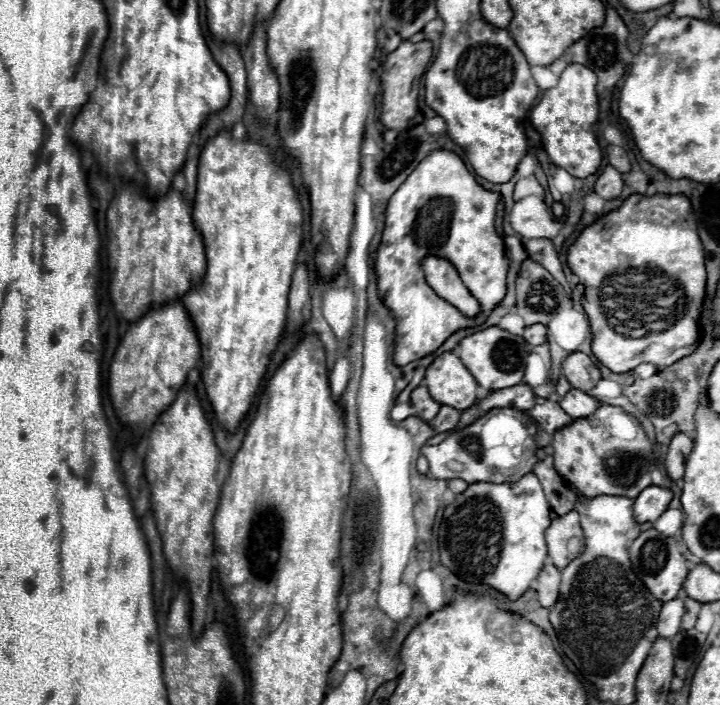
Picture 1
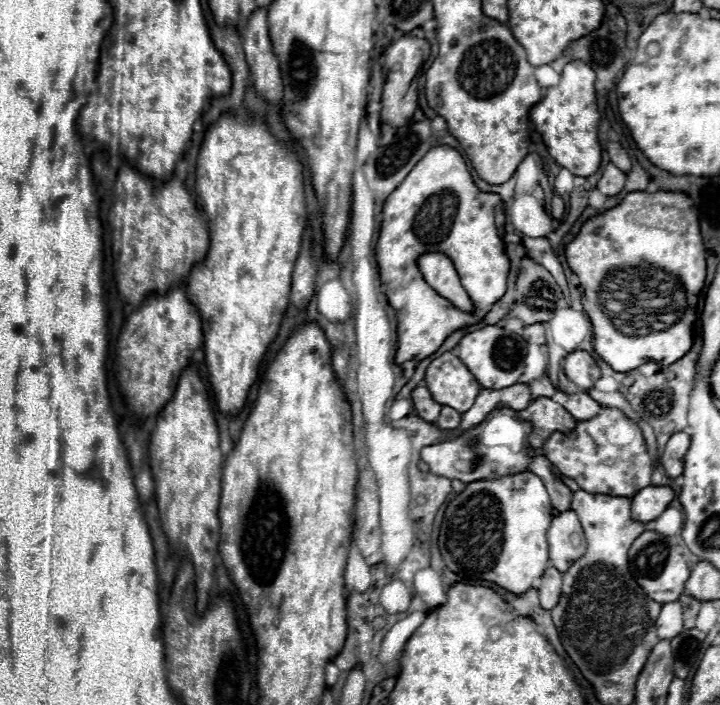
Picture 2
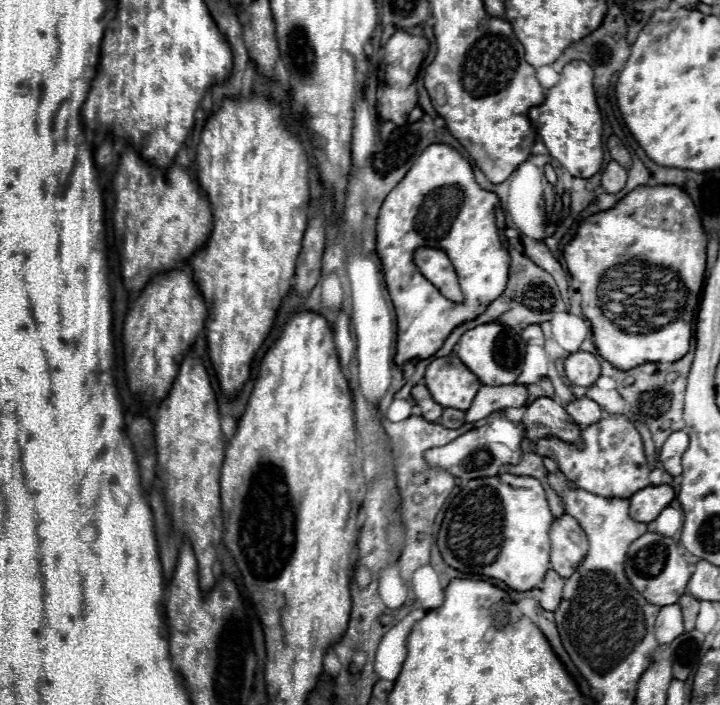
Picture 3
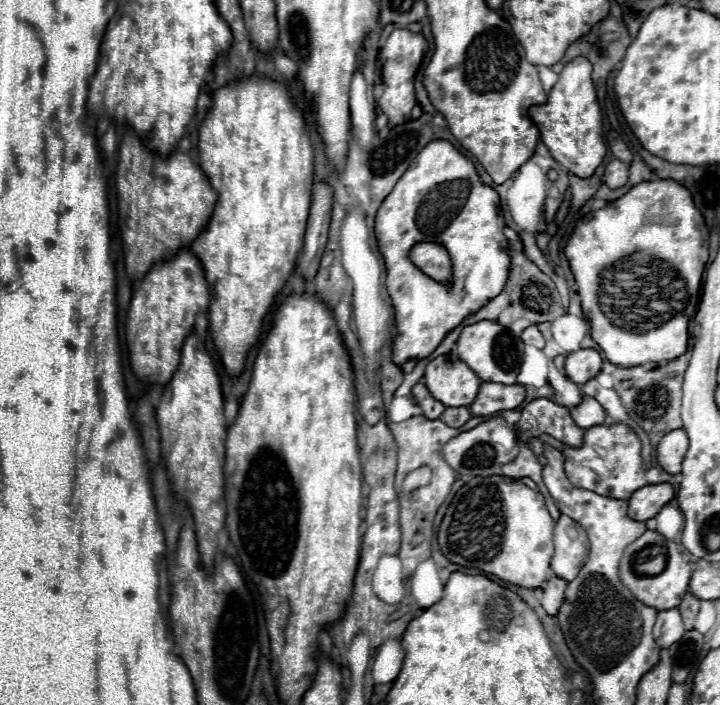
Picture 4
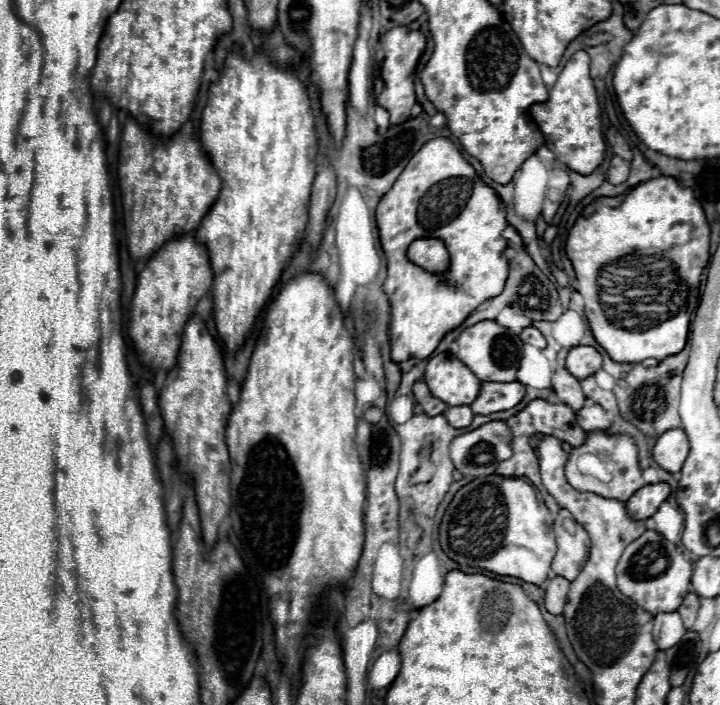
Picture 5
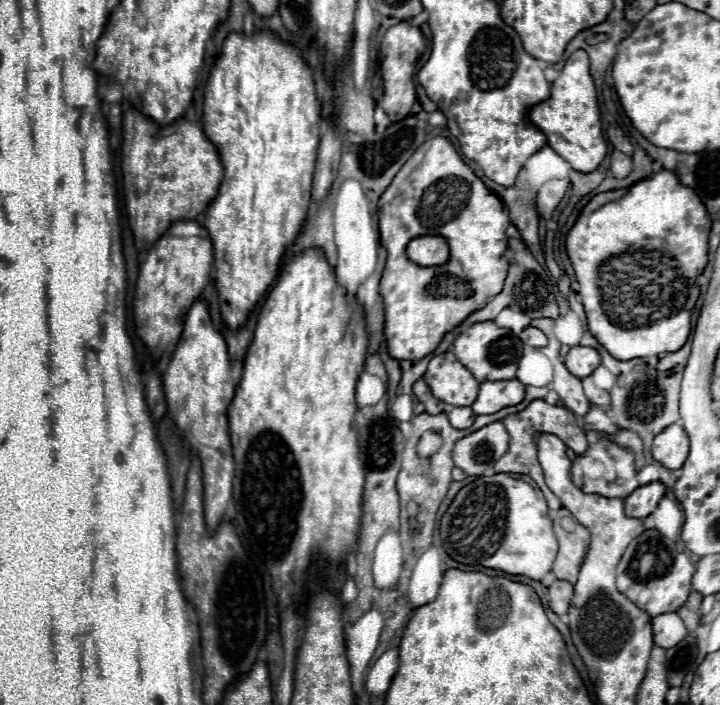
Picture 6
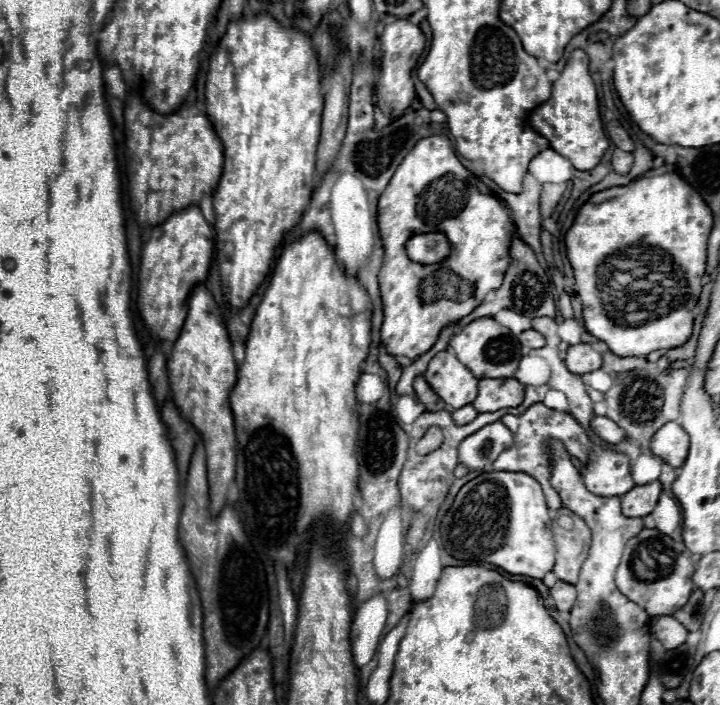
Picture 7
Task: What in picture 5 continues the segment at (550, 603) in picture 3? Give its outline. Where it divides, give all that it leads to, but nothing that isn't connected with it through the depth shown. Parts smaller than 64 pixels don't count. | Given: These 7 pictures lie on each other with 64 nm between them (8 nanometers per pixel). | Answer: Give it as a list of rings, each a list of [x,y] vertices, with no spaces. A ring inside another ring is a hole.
[[[550,578],[548,586],[546,586],[546,596],[544,596],[544,606],[550,614],[562,614],[564,604],[566,604],[566,596],[568,596],[568,588],[570,582],[564,578]]]

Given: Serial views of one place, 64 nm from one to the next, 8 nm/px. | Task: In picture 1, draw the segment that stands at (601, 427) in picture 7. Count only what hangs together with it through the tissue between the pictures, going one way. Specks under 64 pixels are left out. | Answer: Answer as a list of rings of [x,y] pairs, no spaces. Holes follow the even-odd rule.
[[[574,388],[562,398],[560,402],[562,410],[572,416],[572,418],[586,418],[590,416],[596,408],[598,408],[598,400],[594,400],[592,396],[584,394],[584,392],[576,392]]]

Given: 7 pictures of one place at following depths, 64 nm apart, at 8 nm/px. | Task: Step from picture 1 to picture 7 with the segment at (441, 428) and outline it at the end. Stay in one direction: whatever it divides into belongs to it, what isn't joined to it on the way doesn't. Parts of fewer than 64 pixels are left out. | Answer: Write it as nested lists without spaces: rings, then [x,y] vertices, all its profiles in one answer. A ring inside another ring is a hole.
[[[470,404],[468,406],[462,406],[462,408],[458,408],[458,410],[452,412],[452,420],[456,424],[470,424],[476,416],[478,416],[478,412]]]

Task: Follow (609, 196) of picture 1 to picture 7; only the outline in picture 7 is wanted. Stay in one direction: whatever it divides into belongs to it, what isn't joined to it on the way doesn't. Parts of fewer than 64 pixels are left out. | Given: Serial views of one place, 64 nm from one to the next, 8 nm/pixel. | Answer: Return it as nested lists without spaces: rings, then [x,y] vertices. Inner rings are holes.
[[[614,150],[612,154],[612,170],[618,174],[628,174],[632,168],[634,156],[632,152],[624,152],[624,150]]]

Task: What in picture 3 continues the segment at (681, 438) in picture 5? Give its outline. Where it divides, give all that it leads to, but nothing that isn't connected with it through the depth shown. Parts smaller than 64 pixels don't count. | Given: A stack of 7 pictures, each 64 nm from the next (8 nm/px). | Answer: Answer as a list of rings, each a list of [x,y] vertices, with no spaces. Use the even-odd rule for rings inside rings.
[[[684,430],[672,432],[660,450],[660,462],[670,476],[682,474],[682,454],[688,448],[688,434]]]

